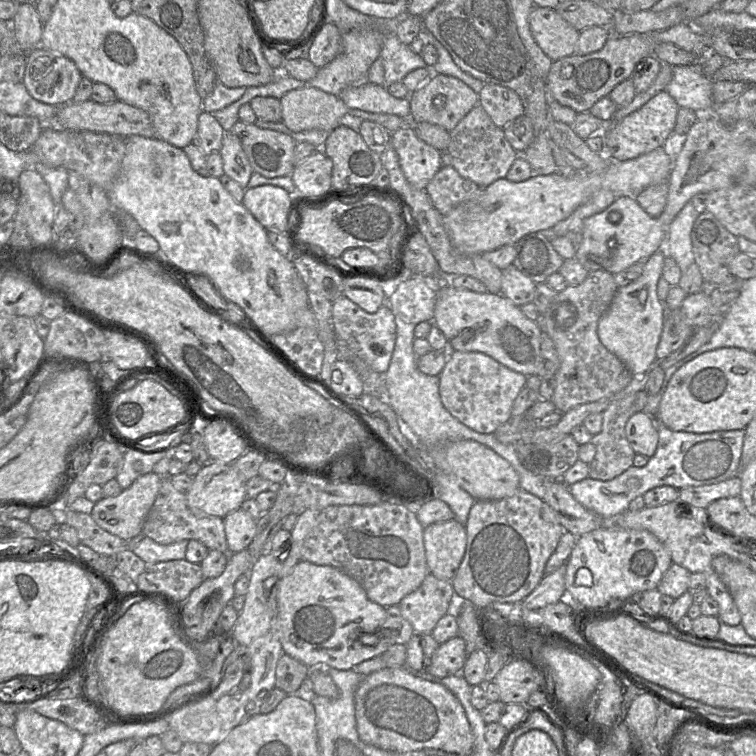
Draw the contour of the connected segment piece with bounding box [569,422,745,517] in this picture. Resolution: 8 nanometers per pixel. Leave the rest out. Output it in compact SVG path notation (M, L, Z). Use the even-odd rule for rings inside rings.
M657 422L658 446L655 454L649 458L643 467L632 466L619 476L609 481L585 478L569 486L574 499L603 517L610 517L628 510L629 503L638 496L643 496L647 491L659 486L672 486L680 490L686 487L704 486L723 482L734 476L738 476L741 470L742 446L745 437L745 429L723 430L710 433L692 433L685 431L673 431Z

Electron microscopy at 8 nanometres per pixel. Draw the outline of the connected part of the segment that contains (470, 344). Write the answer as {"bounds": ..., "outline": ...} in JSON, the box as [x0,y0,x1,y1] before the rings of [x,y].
{"bounds":[432,285,542,377],"outline":[[[451,285],[440,287],[432,322],[443,332],[450,349],[481,352],[527,377],[537,375],[542,361],[542,332],[536,320],[528,319],[519,306],[502,294],[477,293]]]}

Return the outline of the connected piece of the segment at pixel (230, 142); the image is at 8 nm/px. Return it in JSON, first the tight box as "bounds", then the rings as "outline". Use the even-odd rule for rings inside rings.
{"bounds":[219,131,253,189],"outline":[[[224,131],[219,153],[223,161],[224,174],[235,180],[242,188],[248,189],[247,184],[253,170],[240,139],[230,131]]]}

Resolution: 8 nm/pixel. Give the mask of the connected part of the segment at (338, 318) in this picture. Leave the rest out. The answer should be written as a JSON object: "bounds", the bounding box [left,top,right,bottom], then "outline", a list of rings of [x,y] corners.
{"bounds":[332,295,396,374],"outline":[[[343,295],[332,303],[332,322],[336,336],[345,341],[355,355],[363,359],[373,371],[385,374],[396,342],[395,317],[387,304],[375,313],[368,313]]]}

